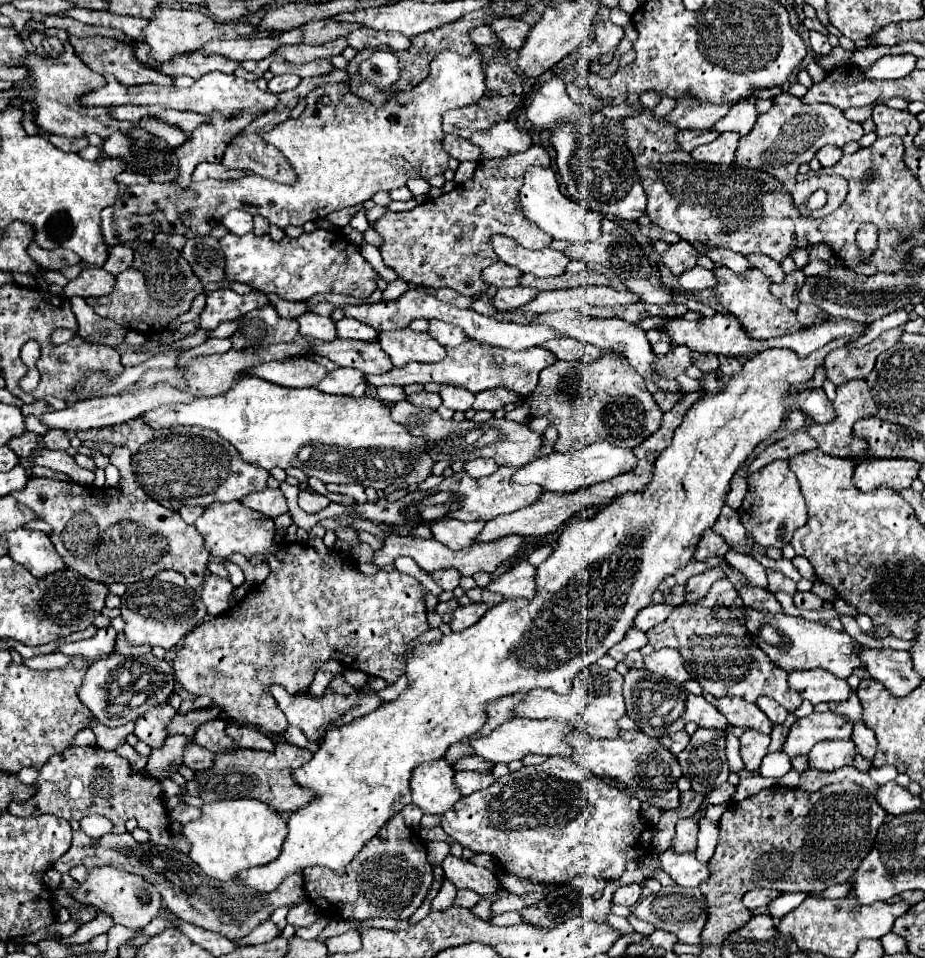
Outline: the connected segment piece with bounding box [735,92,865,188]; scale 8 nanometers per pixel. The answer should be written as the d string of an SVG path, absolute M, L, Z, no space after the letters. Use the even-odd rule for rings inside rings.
M781 92L773 98L773 106L769 112L761 114L753 126L753 130L739 140L739 148L735 154L735 166L745 166L753 170L765 170L767 174L773 174L773 168L779 172L773 174L773 178L783 180L785 188L793 186L797 168L805 162L809 162L819 148L833 144L833 146L845 146L851 140L861 140L863 128L857 122L851 122L843 116L841 110L825 104L803 104L799 98Z

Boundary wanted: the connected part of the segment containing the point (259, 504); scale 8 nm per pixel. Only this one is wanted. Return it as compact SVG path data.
M265 488L257 494L247 494L243 500L241 500L243 506L259 512L259 514L267 514L267 518L275 518L279 514L285 514L287 512L287 504L285 504L285 496L283 492L277 488Z

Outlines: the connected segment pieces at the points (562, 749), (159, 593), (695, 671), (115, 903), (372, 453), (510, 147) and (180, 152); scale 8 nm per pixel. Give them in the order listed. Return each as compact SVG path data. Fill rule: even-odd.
M513 718L513 720L509 720L509 722L505 722L505 724L501 724L501 726L497 726L489 736L479 736L479 738L473 738L473 740L469 740L469 746L473 748L473 752L477 754L477 756L483 756L485 760L489 760L489 762L503 762L503 764L507 764L507 762L511 762L511 760L521 760L523 756L527 756L527 754L543 754L543 756L569 756L569 758L573 758L573 748L571 746L567 746L565 742L563 742L563 736L565 736L565 732L569 732L569 728L571 726L557 726L559 722L555 722L555 728L551 728L551 720L529 720L529 718Z
M165 570L149 580L133 582L121 596L121 618L125 620L125 638L131 646L161 646L175 648L197 624L203 622L207 610L201 598L185 584L185 576L175 570Z
M727 578L717 580L711 590L707 592L705 598L701 598L695 604L681 604L675 606L669 614L669 618L651 630L647 630L649 644L659 650L659 648L677 648L681 656L685 658L685 666L691 672L691 678L701 684L701 688L715 698L725 698L725 696L739 696L747 702L755 702L759 696L769 696L775 702L779 702L783 708L789 712L795 712L803 698L789 688L787 684L787 672L779 670L771 664L771 660L759 650L759 646L749 638L743 622L733 620L729 624L719 622L711 608L713 606L743 606L739 594L731 586Z
M111 866L89 868L87 880L79 888L64 888L64 890L75 896L79 902L91 904L97 910L107 912L117 924L133 930L141 930L145 924L149 924L161 908L161 896L153 884L145 882L145 878L137 878L135 874L127 874Z
M241 376L227 392L217 394L217 396L195 398L193 404L165 404L149 414L143 414L141 420L155 430L171 428L179 424L215 430L219 436L229 440L239 450L243 460L257 464L265 470L271 470L275 466L283 470L299 468L307 476L319 478L325 484L327 482L361 484L361 486L371 486L387 494L403 488L405 484L409 486L415 482L417 484L423 482L431 474L431 466L435 464L427 452L421 452L425 438L413 438L405 430L405 426L399 426L397 422L393 422L389 416L389 408L383 406L375 398L333 396L333 394L323 394L317 388L295 390L295 388L271 384L255 376Z
M499 122L489 130L479 130L477 134L473 134L471 142L481 148L479 160L489 160L527 150L531 146L531 136L517 130L511 122Z
M209 114L211 122L201 124L193 130L193 138L179 146L175 154L179 156L179 176L177 184L187 188L191 184L191 174L199 162L221 162L223 148L243 130L251 120L261 114L237 114L237 118L221 118L221 114Z

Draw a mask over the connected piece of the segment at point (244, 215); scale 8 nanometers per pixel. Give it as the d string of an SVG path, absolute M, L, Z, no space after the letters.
M229 210L229 214L221 218L221 224L237 236L253 232L253 216L247 210Z

